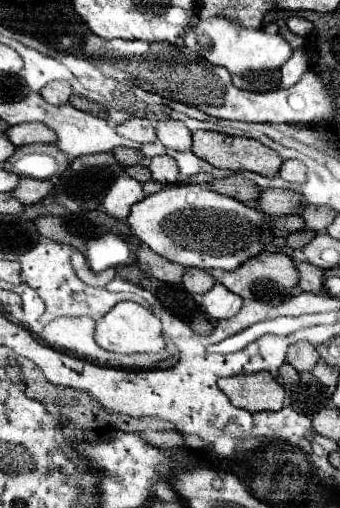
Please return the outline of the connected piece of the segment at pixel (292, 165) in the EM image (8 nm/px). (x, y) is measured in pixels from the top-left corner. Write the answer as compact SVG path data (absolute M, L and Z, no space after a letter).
M286 159L280 167L280 177L290 183L304 183L306 181L306 165L298 159Z

